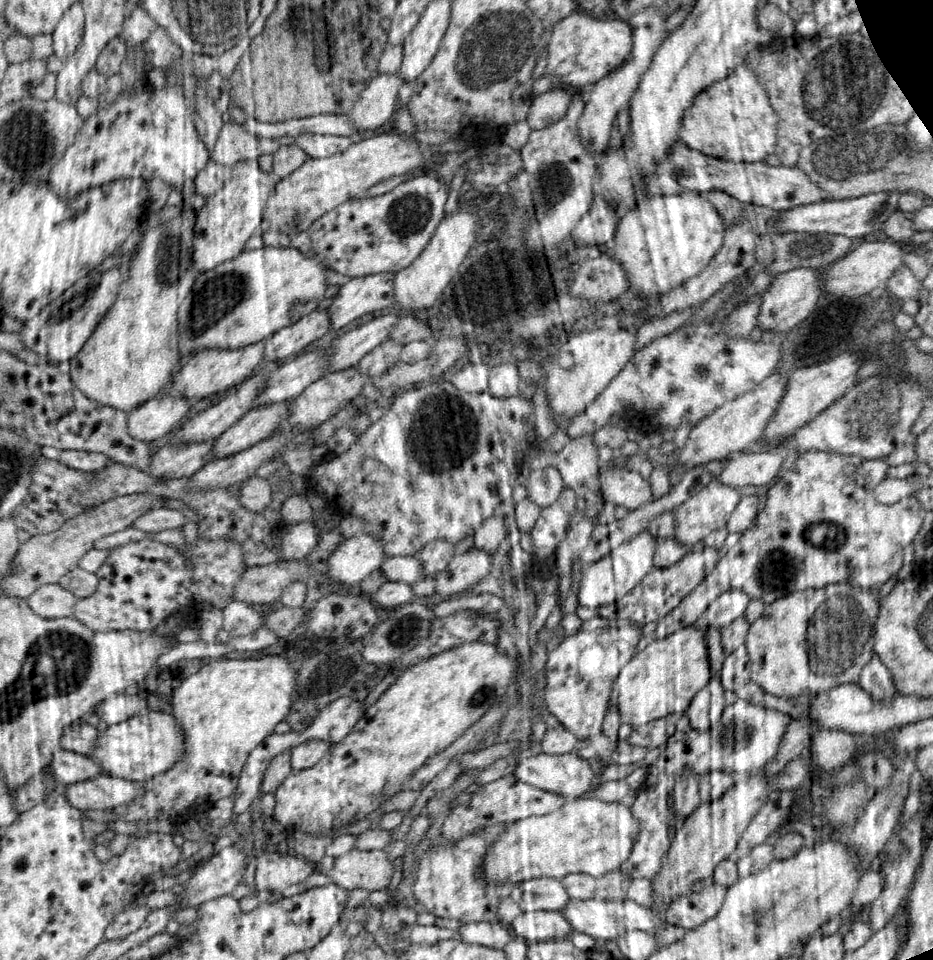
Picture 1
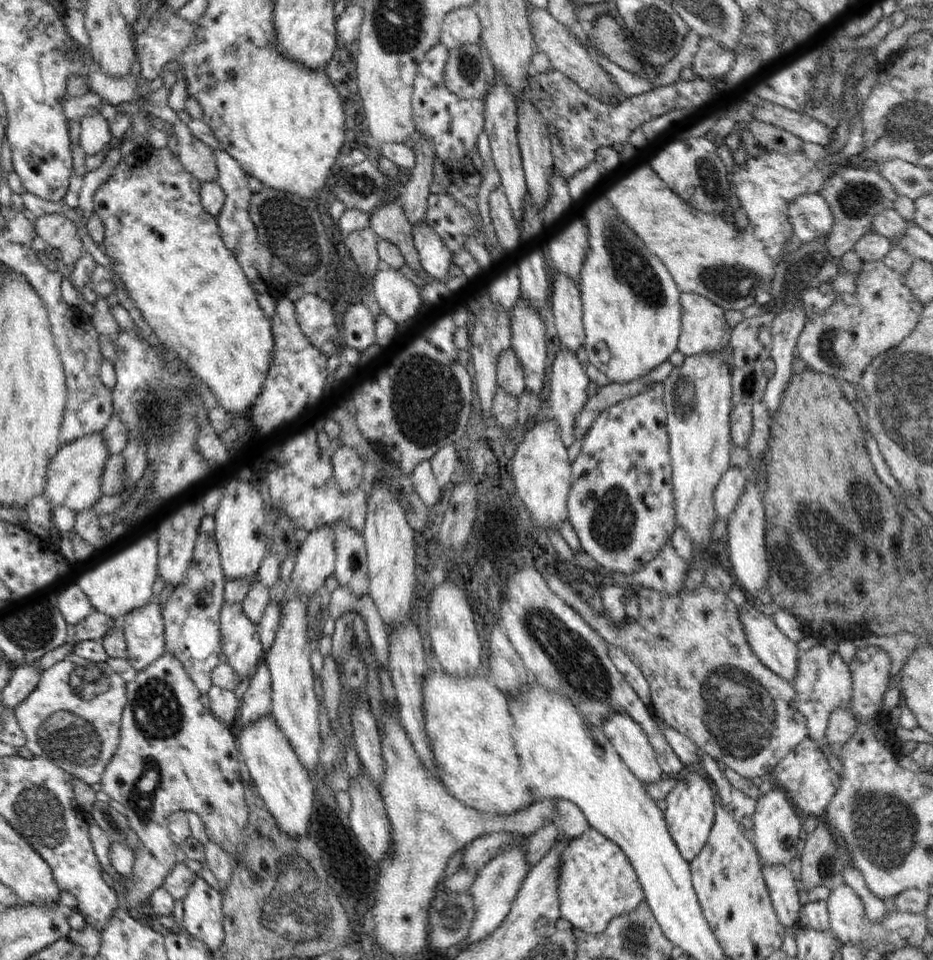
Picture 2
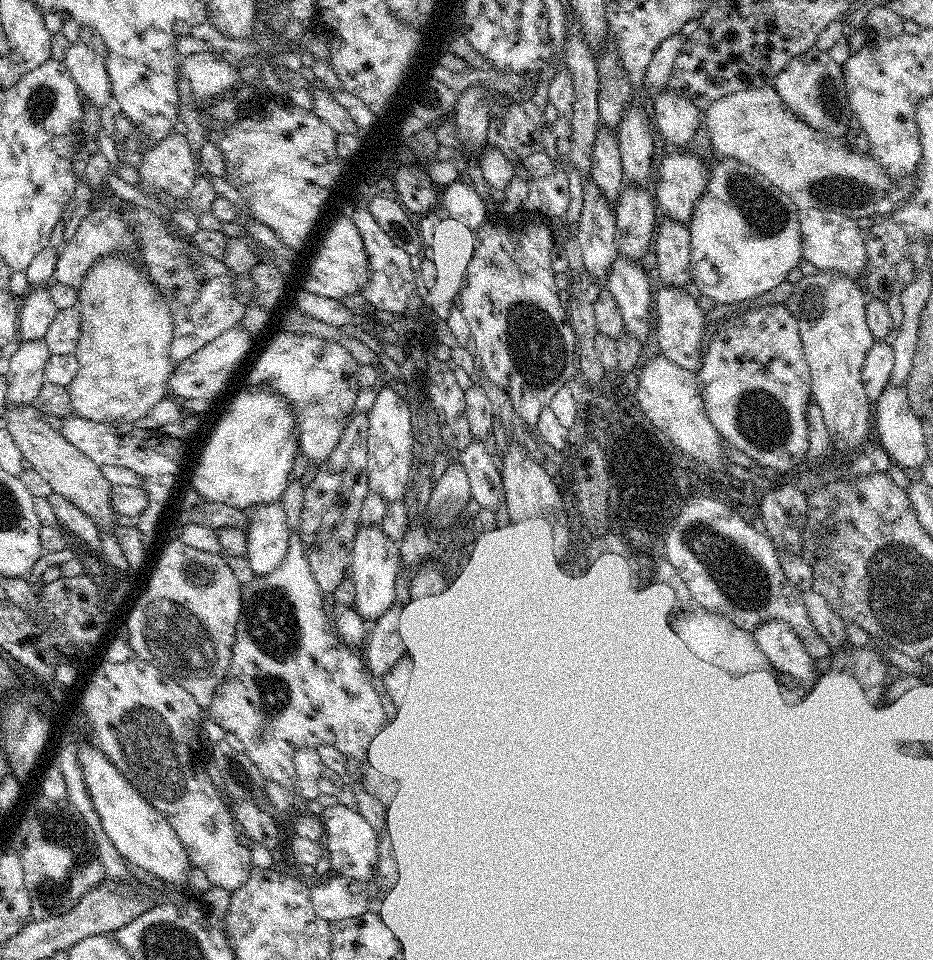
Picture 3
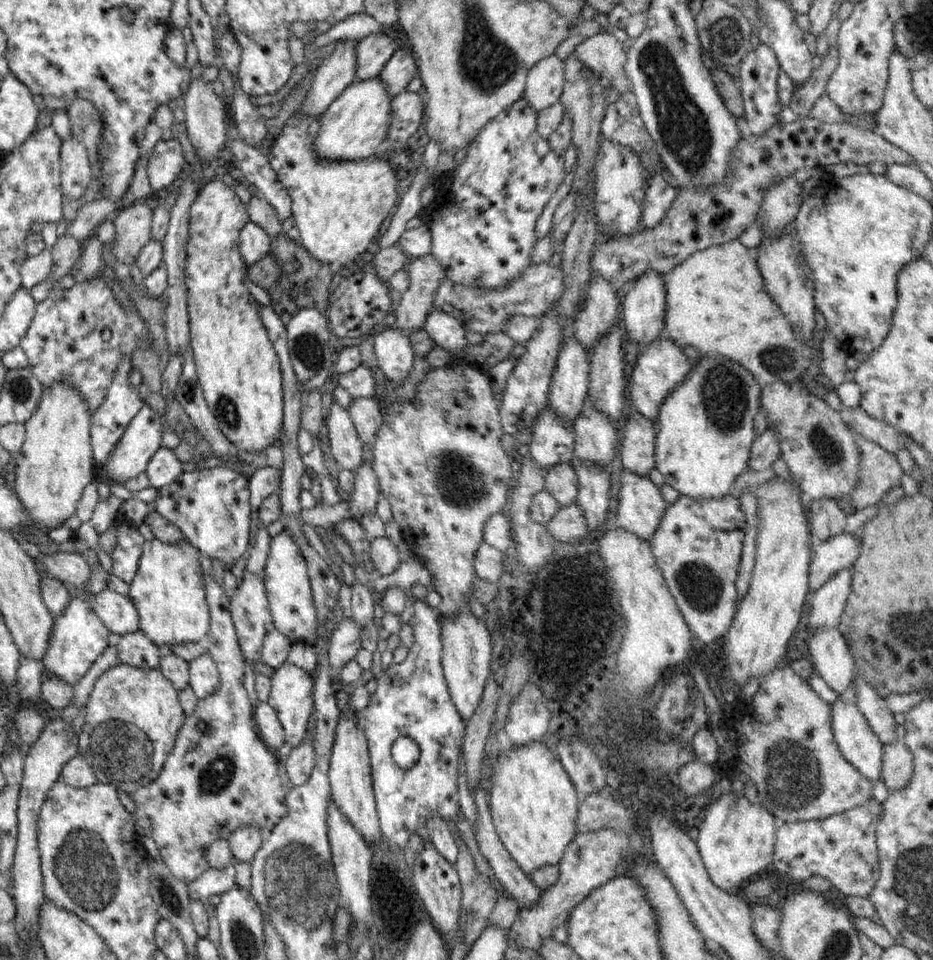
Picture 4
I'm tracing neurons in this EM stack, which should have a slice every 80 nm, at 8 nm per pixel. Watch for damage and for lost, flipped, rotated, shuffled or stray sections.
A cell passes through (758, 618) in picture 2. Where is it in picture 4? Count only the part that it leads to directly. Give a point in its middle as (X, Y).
(861, 746)

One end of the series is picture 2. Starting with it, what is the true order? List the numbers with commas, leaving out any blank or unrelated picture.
2, 3, 1, 4

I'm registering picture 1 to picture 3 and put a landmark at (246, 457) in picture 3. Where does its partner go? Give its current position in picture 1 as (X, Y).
(658, 671)

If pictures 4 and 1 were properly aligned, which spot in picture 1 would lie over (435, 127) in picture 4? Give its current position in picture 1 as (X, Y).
(129, 678)

